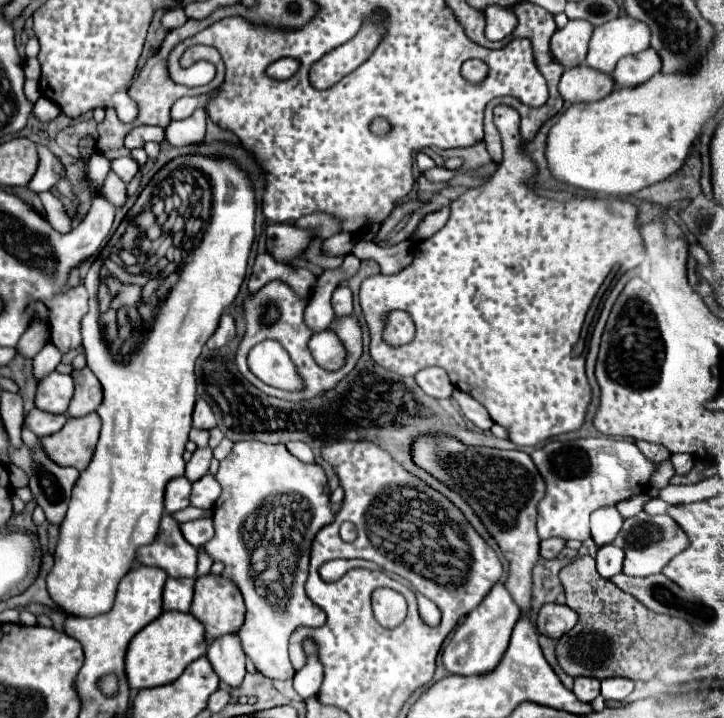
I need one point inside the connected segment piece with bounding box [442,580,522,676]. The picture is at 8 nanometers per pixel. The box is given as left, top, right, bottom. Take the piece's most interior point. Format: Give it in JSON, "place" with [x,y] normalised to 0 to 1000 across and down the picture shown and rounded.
{"place":[659,898]}

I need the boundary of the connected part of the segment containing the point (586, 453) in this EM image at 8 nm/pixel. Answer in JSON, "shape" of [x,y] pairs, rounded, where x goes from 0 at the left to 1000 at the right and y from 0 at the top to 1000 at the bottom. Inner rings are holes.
{"shape":[[[798,610],[798,613],[762,613],[754,621],[738,627],[735,641],[754,669],[754,691],[743,702],[743,744],[746,749],[782,749],[812,752],[812,721],[820,710],[848,705],[895,680],[898,663],[909,646],[887,635],[870,613],[848,610]]]}

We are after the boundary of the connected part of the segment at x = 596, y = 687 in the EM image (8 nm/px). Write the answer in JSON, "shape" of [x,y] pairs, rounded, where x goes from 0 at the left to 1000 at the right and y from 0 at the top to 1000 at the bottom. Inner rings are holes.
{"shape":[[[793,944],[793,961],[798,975],[804,978],[818,978],[829,967],[829,947],[826,944]]]}

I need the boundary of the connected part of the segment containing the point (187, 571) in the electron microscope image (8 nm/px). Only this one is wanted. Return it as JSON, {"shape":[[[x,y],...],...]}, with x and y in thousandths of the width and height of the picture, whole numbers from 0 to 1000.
{"shape":[[[227,716],[218,747],[210,758],[193,760],[188,777],[199,788],[215,788],[240,805],[271,805],[271,772],[273,766],[257,755],[249,741],[249,730]]]}

